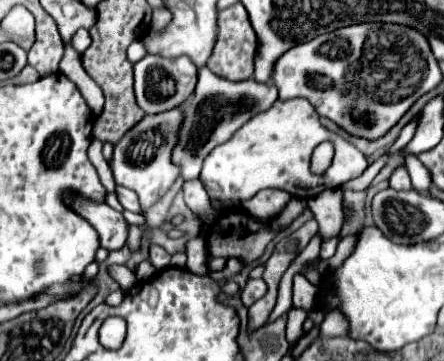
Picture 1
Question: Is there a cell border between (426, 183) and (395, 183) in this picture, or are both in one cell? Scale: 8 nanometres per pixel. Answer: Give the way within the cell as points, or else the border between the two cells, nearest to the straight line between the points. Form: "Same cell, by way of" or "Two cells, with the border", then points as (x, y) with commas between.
Two cells, with the border (404, 165), (406, 166), (408, 173), (410, 174), (413, 188)

